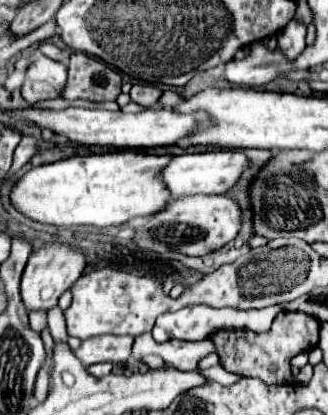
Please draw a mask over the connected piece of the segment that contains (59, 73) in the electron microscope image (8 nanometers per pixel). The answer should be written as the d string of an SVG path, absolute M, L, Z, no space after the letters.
M40 56L32 60L26 70L22 98L30 104L48 98L60 98L60 88L64 88L64 80L66 80L66 66L52 58Z

